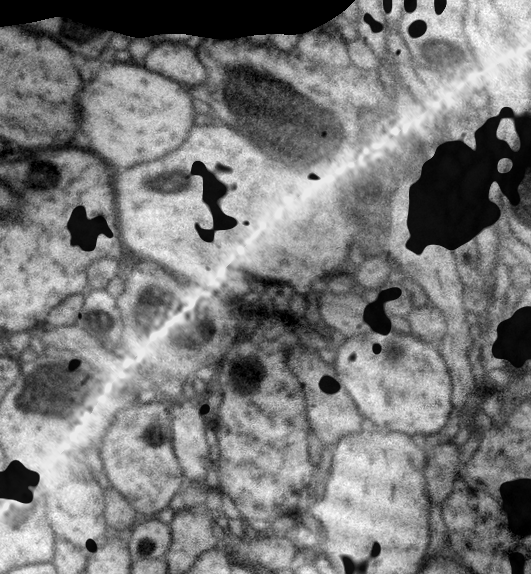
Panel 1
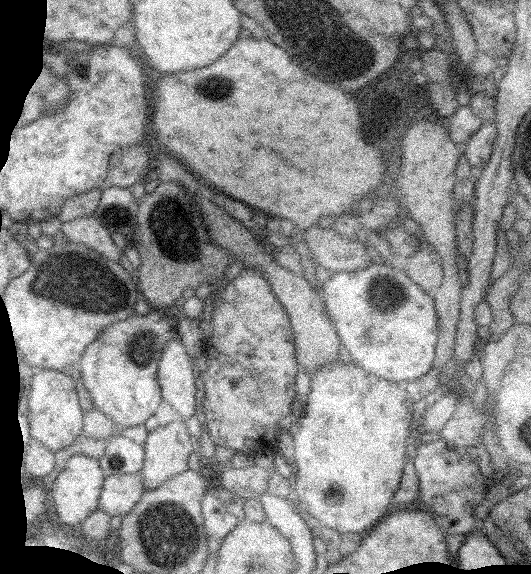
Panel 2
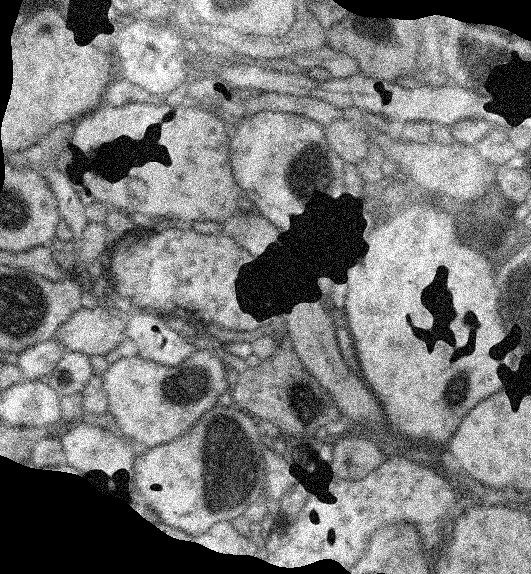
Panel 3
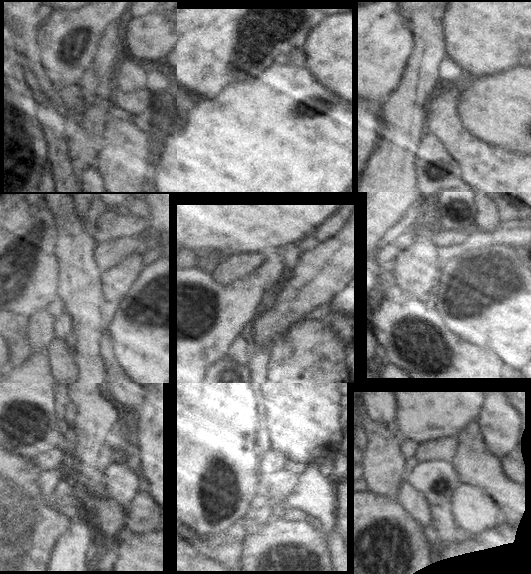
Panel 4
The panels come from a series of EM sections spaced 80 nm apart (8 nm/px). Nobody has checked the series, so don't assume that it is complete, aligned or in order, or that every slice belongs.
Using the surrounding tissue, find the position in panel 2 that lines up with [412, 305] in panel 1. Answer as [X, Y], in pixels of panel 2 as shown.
[408, 252]

